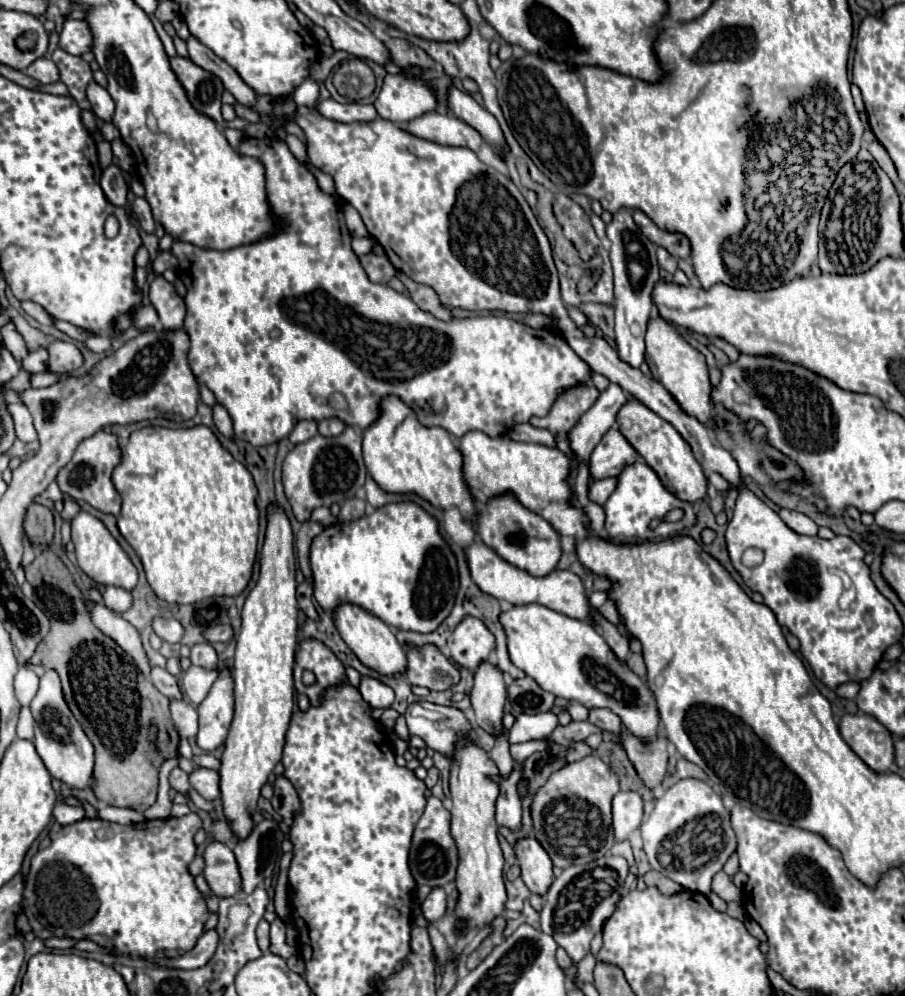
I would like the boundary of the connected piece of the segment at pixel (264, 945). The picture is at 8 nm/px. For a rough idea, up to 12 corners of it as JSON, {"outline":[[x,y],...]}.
{"outline":[[269,922],[257,926],[257,940],[263,952],[269,950]]}

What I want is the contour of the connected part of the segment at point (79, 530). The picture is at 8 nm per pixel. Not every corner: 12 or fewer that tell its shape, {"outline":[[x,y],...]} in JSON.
{"outline":[[89,512],[71,520],[79,568],[133,590],[137,568]]}

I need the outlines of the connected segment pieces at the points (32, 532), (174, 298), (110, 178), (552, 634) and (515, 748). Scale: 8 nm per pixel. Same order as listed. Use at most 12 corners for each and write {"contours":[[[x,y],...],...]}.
{"contours":[[[33,502],[25,518],[29,540],[53,540],[53,514]],[[157,276],[149,288],[165,328],[181,328],[185,302],[175,286]],[[119,166],[101,174],[101,188],[115,206],[127,206],[127,182]],[[503,612],[511,662],[541,688],[609,708],[645,744],[653,692],[589,622]],[[547,742],[511,746],[511,756],[523,764],[531,754],[545,750]]]}

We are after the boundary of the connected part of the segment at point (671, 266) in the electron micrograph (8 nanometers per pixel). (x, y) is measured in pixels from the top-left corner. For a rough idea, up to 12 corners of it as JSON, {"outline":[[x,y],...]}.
{"outline":[[665,248],[657,250],[657,262],[669,274],[677,270],[675,260]]}

